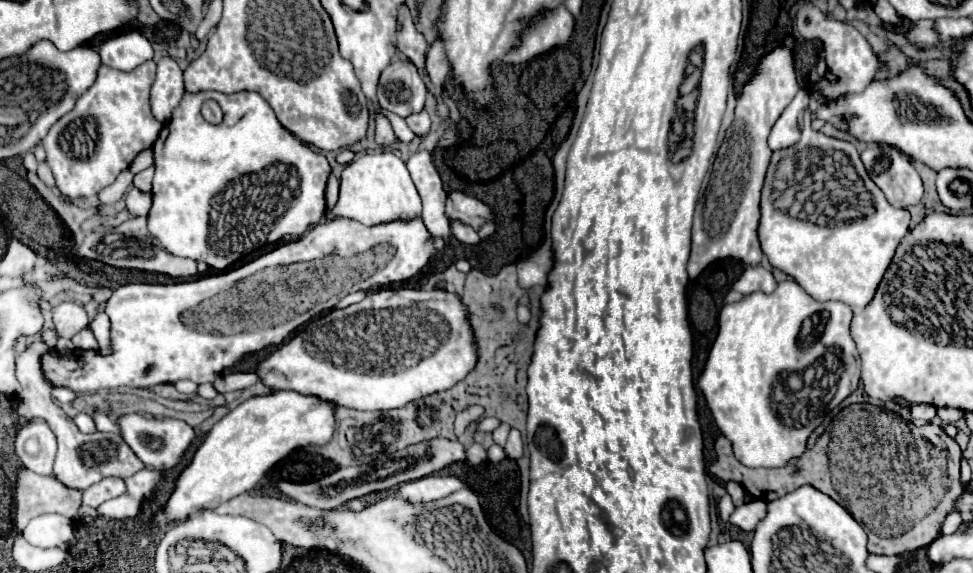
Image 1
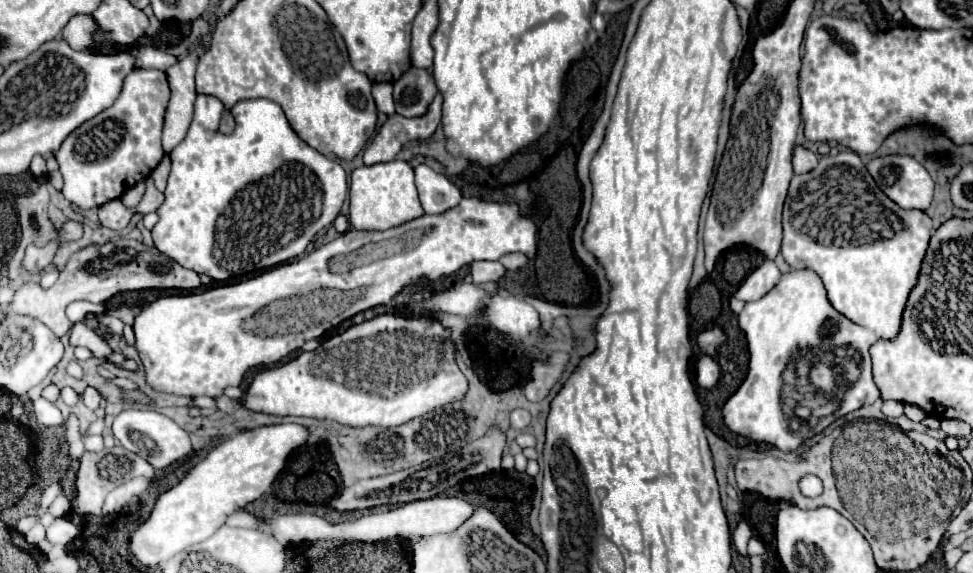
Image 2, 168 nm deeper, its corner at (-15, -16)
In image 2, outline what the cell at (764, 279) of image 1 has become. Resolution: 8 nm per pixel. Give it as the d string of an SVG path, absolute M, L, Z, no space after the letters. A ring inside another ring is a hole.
M765 260L759 268L755 268L735 290L735 298L743 300L743 302L751 302L751 300L759 300L761 296L765 296L777 282L779 282L779 268L775 266L773 260Z

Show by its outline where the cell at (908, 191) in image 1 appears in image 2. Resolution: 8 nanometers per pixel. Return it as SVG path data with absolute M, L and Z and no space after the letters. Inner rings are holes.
M883 156L867 162L875 184L901 208L927 210L933 198L929 172L911 156Z

